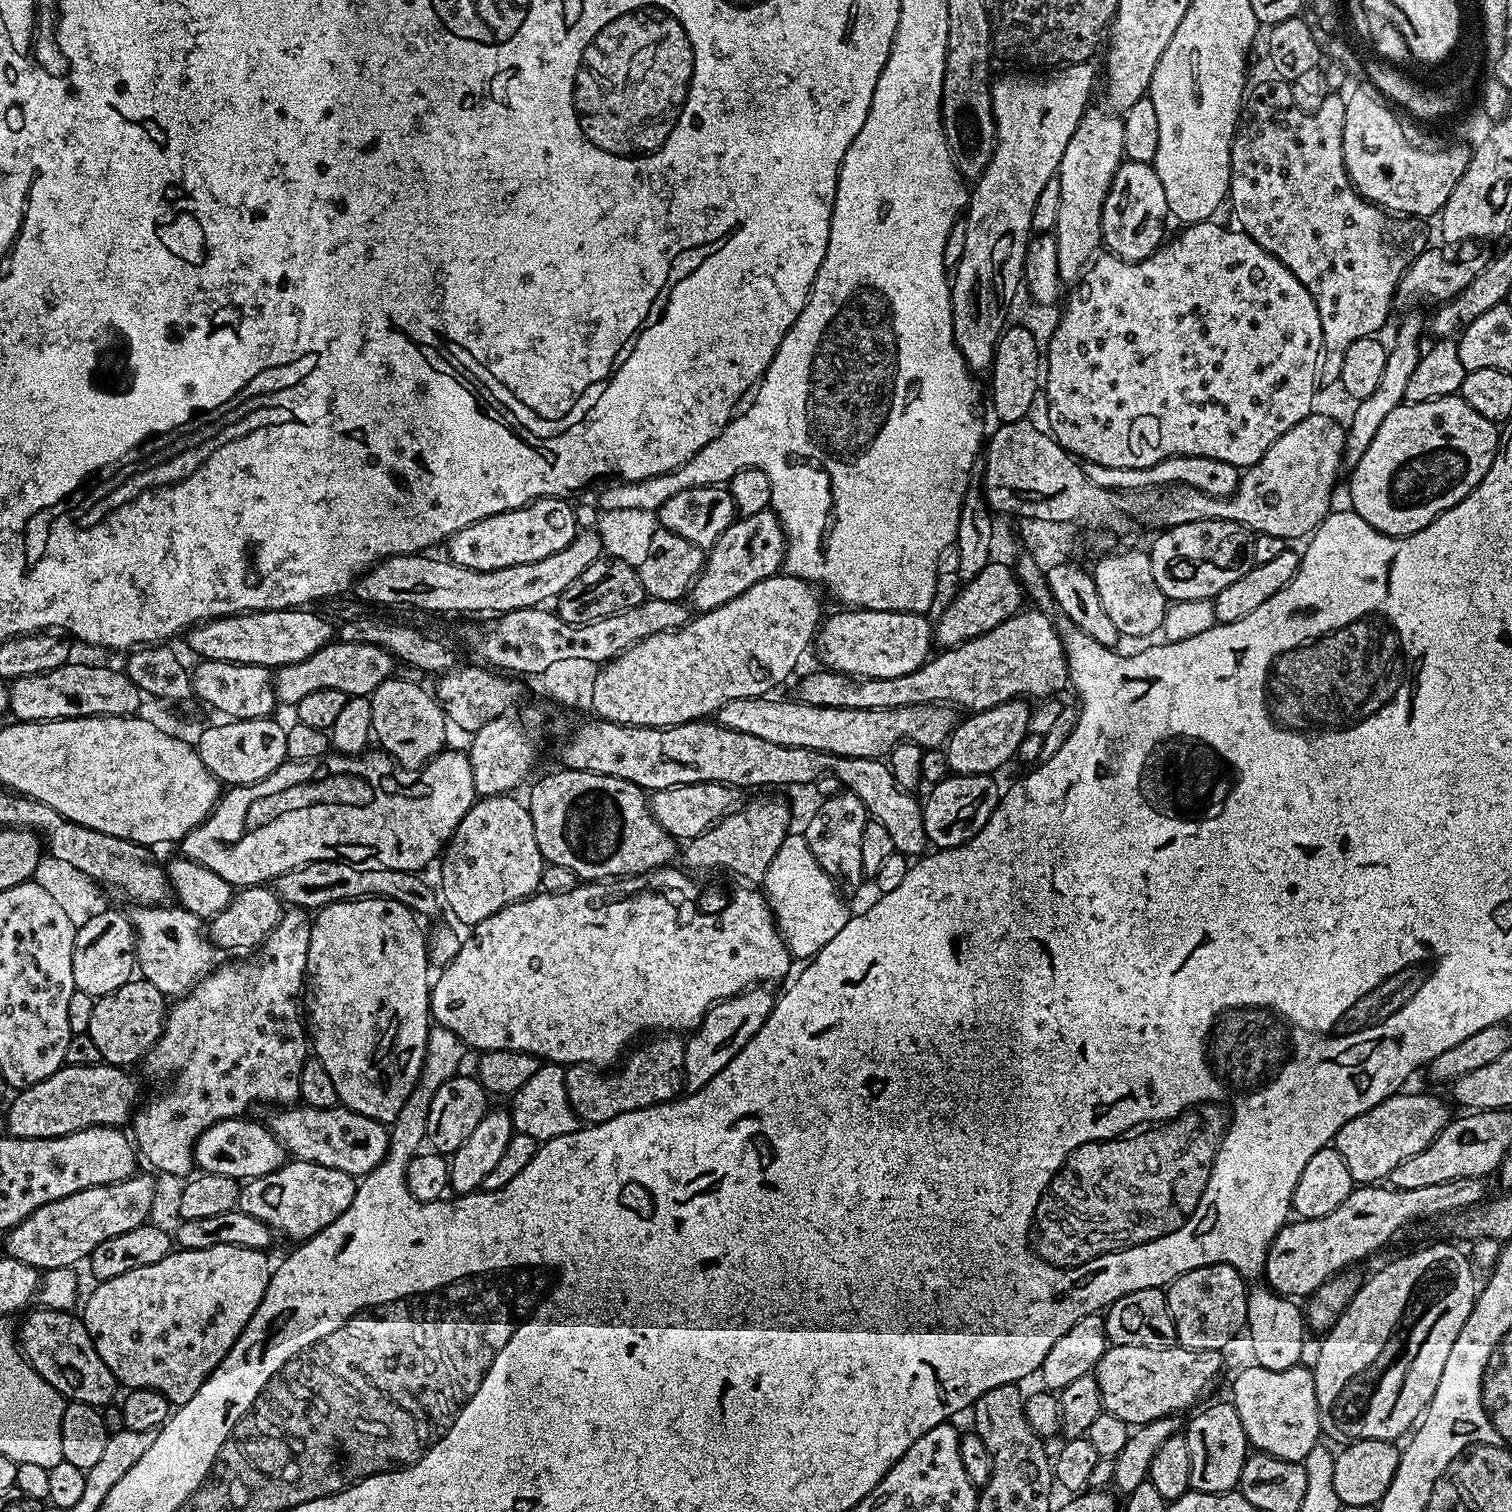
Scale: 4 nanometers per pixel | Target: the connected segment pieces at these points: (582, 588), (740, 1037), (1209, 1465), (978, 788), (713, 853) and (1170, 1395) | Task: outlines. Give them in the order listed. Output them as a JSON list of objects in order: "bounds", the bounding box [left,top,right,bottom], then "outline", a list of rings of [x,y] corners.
[{"bounds":[554,558,645,624],"outline":[[[601,558],[586,566],[586,570],[582,570],[582,574],[578,574],[578,578],[574,578],[566,590],[562,590],[562,594],[554,601],[554,611],[562,618],[562,622],[585,624],[607,616],[616,616],[622,610],[630,610],[645,598],[640,574],[635,567],[624,561]]]},{"bounds":[684,986,774,1093],"outline":[[[753,986],[746,992],[740,992],[737,996],[713,1004],[699,1026],[687,1037],[684,1046],[684,1088],[689,1093],[702,1090],[702,1086],[706,1086],[706,1082],[710,1082],[714,1074],[721,1072],[744,1049],[746,1042],[750,1042],[750,1038],[754,1038],[757,1030],[764,1025],[774,1003],[773,993],[768,993],[766,989],[767,987],[764,986]]]},{"bounds":[1183,1403,1250,1496],"outline":[[[1232,1403],[1212,1404],[1202,1409],[1189,1424],[1187,1421],[1183,1435],[1190,1442],[1191,1491],[1223,1496],[1225,1492],[1239,1489],[1250,1445],[1246,1430],[1242,1430],[1242,1418],[1238,1418],[1238,1410]]]},{"bounds":[923,774,1002,849],"outline":[[[949,774],[927,790],[928,797],[923,797],[924,825],[929,845],[937,849],[957,848],[968,844],[986,826],[990,814],[994,814],[996,804],[1002,795],[1002,788],[995,784],[991,775],[957,776]]]},{"bounds":[682,794,792,882],"outline":[[[760,794],[757,800],[752,800],[744,809],[733,810],[722,817],[717,824],[698,834],[693,840],[687,841],[682,848],[683,867],[721,868],[724,872],[733,872],[741,876],[744,882],[763,881],[767,867],[774,859],[783,840],[790,833],[792,812],[784,800],[779,800],[776,794]]]},{"bounds":[1094,1344,1224,1426],"outline":[[[1117,1344],[1109,1346],[1102,1354],[1102,1358],[1097,1362],[1094,1375],[1098,1382],[1098,1390],[1102,1390],[1102,1402],[1104,1403],[1104,1411],[1114,1414],[1117,1418],[1122,1418],[1122,1422],[1126,1422],[1130,1426],[1139,1426],[1141,1424],[1149,1424],[1163,1416],[1171,1416],[1173,1414],[1183,1413],[1183,1408],[1188,1408],[1216,1379],[1220,1376],[1220,1371],[1224,1368],[1223,1355],[1220,1352],[1211,1352],[1210,1350],[1202,1350],[1195,1352],[1189,1348],[1167,1348],[1166,1350],[1150,1350],[1150,1346],[1118,1346]]]}]

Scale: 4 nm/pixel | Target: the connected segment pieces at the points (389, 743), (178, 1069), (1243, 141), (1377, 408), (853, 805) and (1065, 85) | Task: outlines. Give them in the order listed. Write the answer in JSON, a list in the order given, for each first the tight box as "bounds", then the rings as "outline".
[{"bounds":[371,678,446,770],"outline":[[[389,678],[379,684],[371,694],[372,702],[372,734],[378,741],[379,747],[393,761],[400,763],[399,767],[404,770],[415,770],[424,767],[429,760],[433,760],[440,752],[445,751],[444,728],[446,729],[446,717],[441,710],[439,702],[431,691],[419,688],[412,680],[396,680]]]},{"bounds":[130,907,313,1177],"outline":[[[289,907],[282,914],[278,926],[268,935],[267,940],[260,945],[258,955],[252,954],[249,960],[236,960],[233,964],[221,963],[213,967],[212,971],[195,984],[187,994],[179,997],[176,1004],[167,1009],[164,1018],[164,1033],[160,1035],[160,1040],[154,1042],[154,1046],[142,1061],[144,1072],[148,1076],[153,1076],[156,1080],[169,1080],[168,1089],[161,1096],[156,1096],[153,1100],[148,1100],[135,1109],[130,1120],[130,1136],[138,1149],[139,1155],[152,1168],[157,1168],[160,1172],[165,1172],[168,1176],[187,1177],[194,1168],[194,1157],[196,1155],[196,1143],[198,1138],[207,1128],[214,1126],[214,1122],[223,1120],[234,1120],[245,1115],[247,1108],[252,1108],[255,1104],[268,1104],[264,1106],[292,1106],[300,1100],[300,1079],[302,1078],[302,1066],[304,1061],[310,1056],[310,1040],[306,1035],[306,1024],[302,1019],[302,993],[306,988],[306,973],[308,971],[308,951],[310,950],[310,934],[312,933],[313,917],[303,908]]]},{"bounds":[1228,78,1430,385],"outline":[[[1279,78],[1271,79],[1264,80],[1261,84],[1254,85],[1255,83],[1253,83],[1247,93],[1244,106],[1240,110],[1240,123],[1236,125],[1236,137],[1232,139],[1232,173],[1228,187],[1230,205],[1232,204],[1232,212],[1236,215],[1237,222],[1240,223],[1237,225],[1243,232],[1251,240],[1258,242],[1258,246],[1266,249],[1271,256],[1278,258],[1278,262],[1285,264],[1290,270],[1290,274],[1294,274],[1294,278],[1298,278],[1298,282],[1302,282],[1302,286],[1306,286],[1306,290],[1310,290],[1310,294],[1314,298],[1314,306],[1318,306],[1318,318],[1322,322],[1322,359],[1318,376],[1323,383],[1325,380],[1326,383],[1335,385],[1340,379],[1342,358],[1346,354],[1350,342],[1379,333],[1379,328],[1388,320],[1388,311],[1393,311],[1396,287],[1402,274],[1424,253],[1425,248],[1429,247],[1430,240],[1428,240],[1427,230],[1424,229],[1425,221],[1423,219],[1393,214],[1382,209],[1369,200],[1365,200],[1353,186],[1346,170],[1342,150],[1342,126],[1346,126],[1345,97],[1340,94],[1331,94],[1318,110],[1313,113],[1303,113],[1292,101],[1291,83]]]},{"bounds":[1344,310,1426,470],"outline":[[[1412,310],[1407,313],[1408,316],[1396,328],[1396,337],[1393,338],[1392,344],[1388,348],[1388,357],[1386,366],[1382,370],[1382,379],[1378,381],[1378,387],[1370,394],[1370,398],[1362,398],[1355,401],[1356,409],[1352,412],[1352,417],[1346,420],[1346,431],[1344,434],[1344,463],[1345,469],[1351,470],[1358,466],[1358,458],[1366,454],[1370,442],[1374,442],[1374,434],[1378,434],[1378,429],[1382,422],[1386,422],[1386,414],[1394,410],[1399,404],[1405,403],[1406,386],[1412,384],[1414,370],[1418,366],[1422,355],[1420,348],[1420,339],[1426,336],[1426,320],[1419,316],[1419,311]]]},{"bounds":[802,790,870,885],"outline":[[[841,790],[836,796],[821,799],[819,803],[820,805],[813,810],[808,825],[802,828],[810,852],[814,854],[821,869],[837,885],[863,881],[865,874],[862,870],[862,830],[870,819],[868,809],[854,793],[847,790]]]},{"bounds":[951,63,1098,373],"outline":[[[1091,63],[1065,64],[1051,70],[1016,70],[991,81],[992,109],[996,119],[996,149],[986,170],[975,181],[966,209],[968,221],[964,224],[964,249],[956,264],[956,276],[951,277],[952,329],[954,342],[973,373],[991,369],[996,353],[996,343],[1008,320],[1008,303],[1022,288],[1024,256],[1033,235],[1032,215],[1044,187],[1061,171],[1062,154],[1066,154],[1066,142],[1074,134],[1078,122],[1089,108],[1092,87],[1097,87],[1098,72]]]}]

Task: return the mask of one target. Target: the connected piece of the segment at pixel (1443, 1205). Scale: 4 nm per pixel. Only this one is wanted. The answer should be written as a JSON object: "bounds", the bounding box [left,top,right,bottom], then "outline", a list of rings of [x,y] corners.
{"bounds":[1262,1176,1489,1298],"outline":[[[1479,1176],[1478,1178],[1454,1178],[1454,1182],[1433,1182],[1431,1186],[1422,1186],[1418,1190],[1402,1190],[1391,1186],[1353,1187],[1346,1202],[1342,1202],[1338,1210],[1326,1214],[1326,1218],[1297,1219],[1295,1222],[1285,1224],[1280,1229],[1280,1233],[1272,1239],[1272,1245],[1268,1247],[1268,1257],[1262,1266],[1262,1276],[1268,1279],[1267,1287],[1279,1295],[1289,1298],[1307,1298],[1314,1290],[1318,1290],[1318,1286],[1322,1286],[1322,1282],[1351,1269],[1359,1260],[1374,1255],[1383,1244],[1391,1242],[1395,1232],[1402,1231],[1407,1224],[1412,1224],[1415,1220],[1428,1220],[1431,1216],[1442,1218],[1447,1214],[1462,1212],[1465,1208],[1476,1207],[1489,1195],[1488,1183],[1485,1177]]]}

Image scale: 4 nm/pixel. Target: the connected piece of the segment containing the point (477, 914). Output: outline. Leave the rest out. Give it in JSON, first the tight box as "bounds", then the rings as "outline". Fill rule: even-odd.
{"bounds":[438,794,546,926],"outline":[[[505,794],[477,799],[466,818],[458,822],[442,853],[438,892],[446,908],[465,926],[498,914],[498,910],[525,900],[541,887],[546,861],[538,850],[527,807],[514,797]]]}

